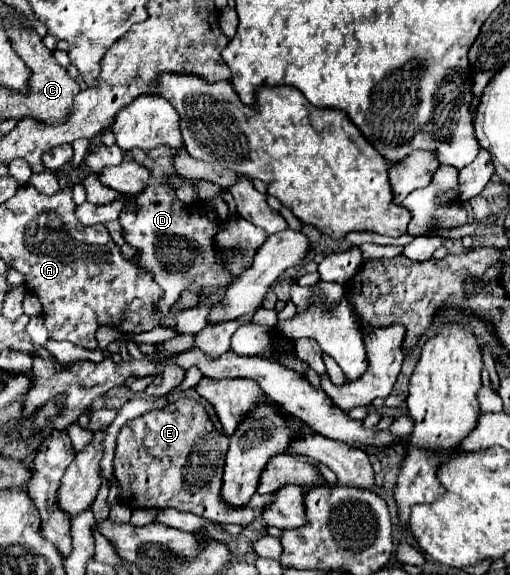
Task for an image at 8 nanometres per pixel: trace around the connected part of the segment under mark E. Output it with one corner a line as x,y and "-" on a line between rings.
173,402
163,410
147,412
127,422
117,436
115,478
121,494
119,502
131,510
137,508
175,508
191,512
219,524
251,524
261,516
261,508
269,504
269,494
255,494
247,506
231,508
221,500
223,462
229,438
215,428
203,404

